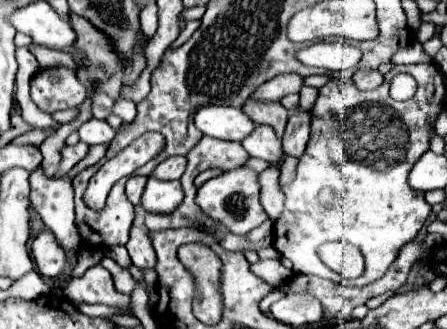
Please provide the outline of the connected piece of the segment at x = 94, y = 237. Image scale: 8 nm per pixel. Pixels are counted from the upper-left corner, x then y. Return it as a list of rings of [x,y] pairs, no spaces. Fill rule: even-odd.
[[[98,162],[98,164],[94,164],[94,166],[90,166],[90,168],[82,170],[82,172],[78,172],[76,178],[74,178],[74,190],[76,190],[76,226],[78,226],[80,236],[82,236],[82,228],[88,230],[86,240],[88,240],[90,244],[96,244],[96,246],[104,246],[104,244],[106,244],[106,246],[112,246],[112,244],[126,244],[126,242],[128,242],[128,232],[130,232],[132,220],[134,220],[134,206],[128,202],[128,198],[126,198],[126,194],[124,194],[126,178],[122,178],[122,180],[118,180],[118,182],[114,184],[114,188],[110,190],[108,202],[106,202],[106,206],[104,206],[102,210],[92,210],[92,208],[88,208],[88,206],[84,204],[84,200],[82,200],[86,182],[88,182],[90,176],[94,174],[94,170],[100,168],[100,164],[102,164],[102,162]]]

